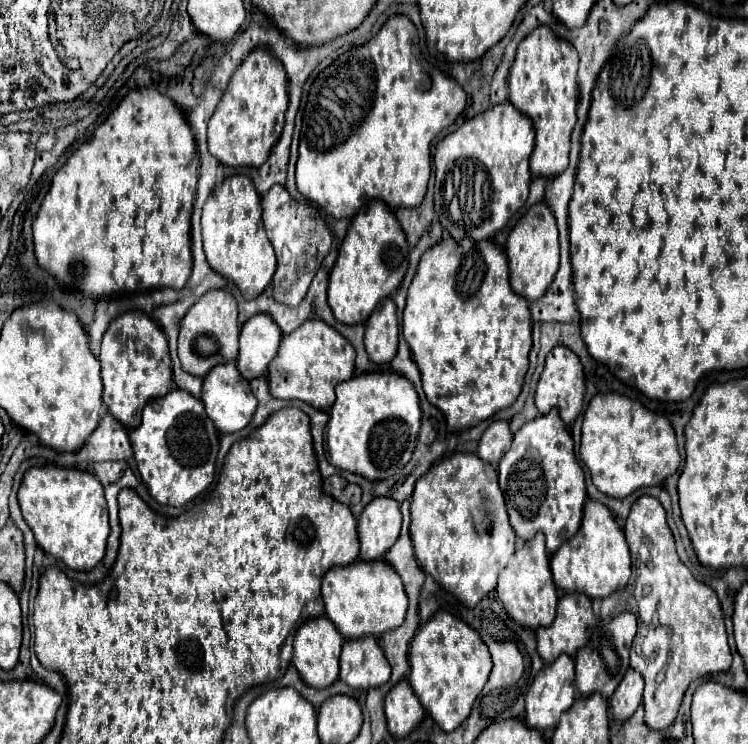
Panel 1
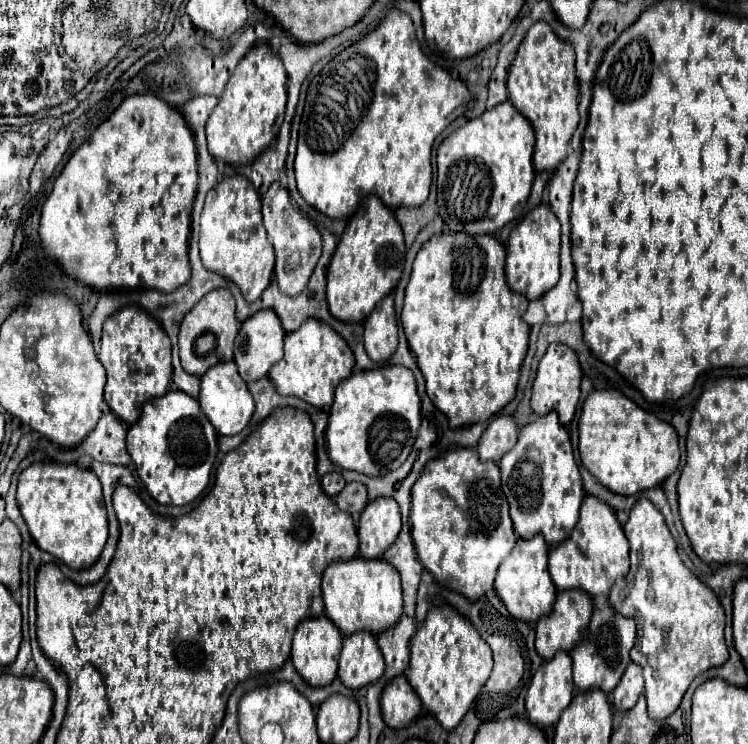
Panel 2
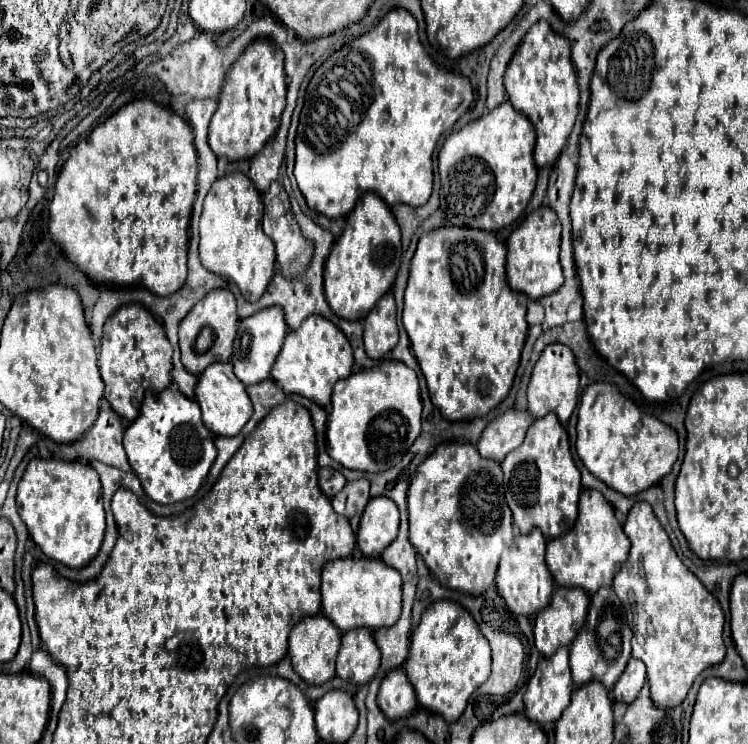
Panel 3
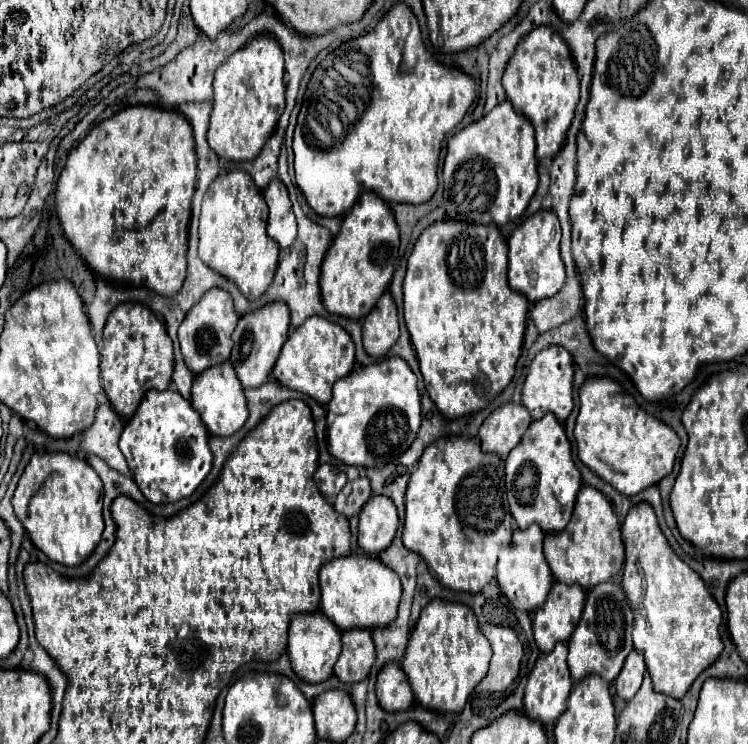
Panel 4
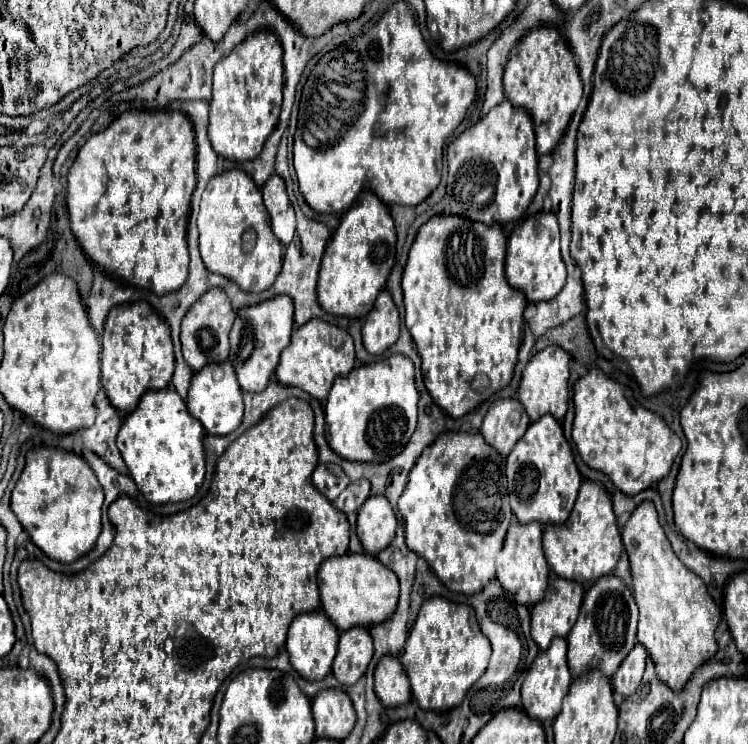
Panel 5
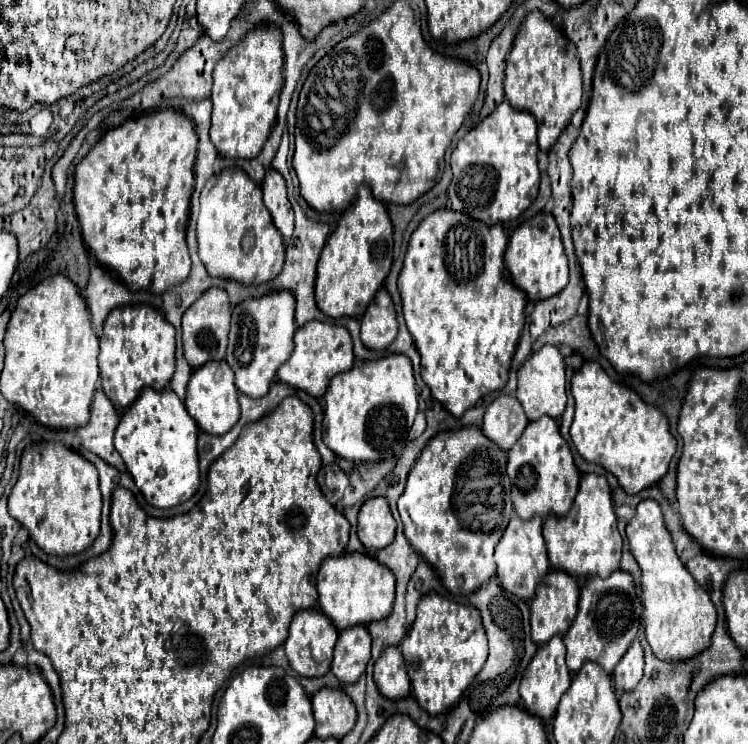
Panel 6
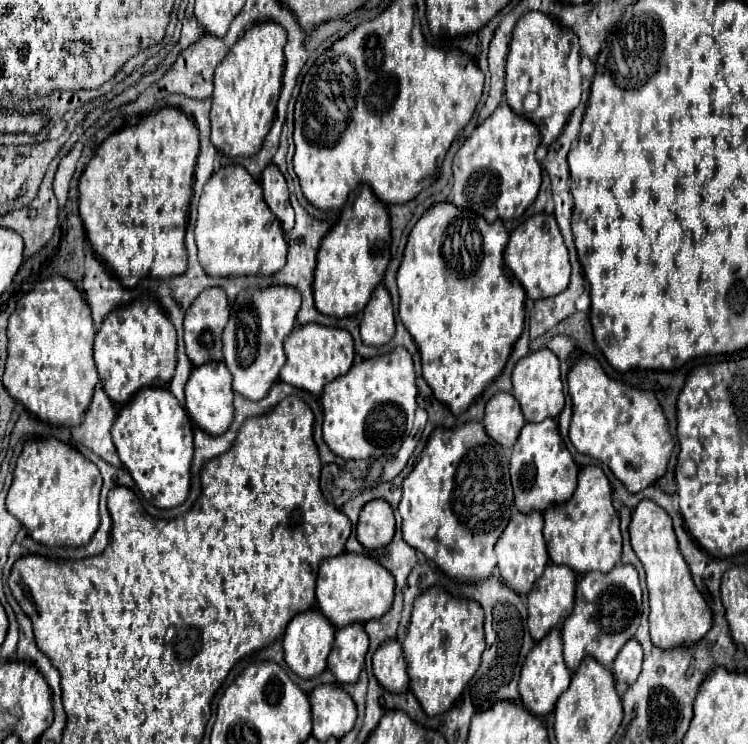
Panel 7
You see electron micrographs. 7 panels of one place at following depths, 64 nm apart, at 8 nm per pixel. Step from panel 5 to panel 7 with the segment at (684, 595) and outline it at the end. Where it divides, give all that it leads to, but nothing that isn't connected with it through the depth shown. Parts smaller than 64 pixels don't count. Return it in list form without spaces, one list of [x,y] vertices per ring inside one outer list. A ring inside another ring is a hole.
[[[642,500],[632,512],[630,542],[646,570],[652,642],[660,648],[672,648],[700,640],[712,626],[712,610],[692,582],[692,574],[684,556],[680,554],[670,516],[652,500]]]

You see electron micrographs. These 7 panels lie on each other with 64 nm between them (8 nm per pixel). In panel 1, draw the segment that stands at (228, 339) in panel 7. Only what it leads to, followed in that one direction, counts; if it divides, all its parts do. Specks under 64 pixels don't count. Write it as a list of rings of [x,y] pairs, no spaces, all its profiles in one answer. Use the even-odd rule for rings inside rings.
[[[252,316],[240,332],[240,354],[238,368],[246,380],[254,380],[266,374],[270,360],[276,358],[280,348],[282,332],[278,324],[272,324],[272,316]]]

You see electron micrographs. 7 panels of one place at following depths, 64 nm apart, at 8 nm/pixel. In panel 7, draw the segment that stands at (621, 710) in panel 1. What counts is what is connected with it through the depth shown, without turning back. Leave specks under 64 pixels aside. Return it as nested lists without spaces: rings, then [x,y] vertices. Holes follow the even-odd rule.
[[[632,638],[618,652],[612,664],[612,674],[618,682],[632,684],[638,678],[640,670],[642,670],[642,648],[640,648],[640,642]]]

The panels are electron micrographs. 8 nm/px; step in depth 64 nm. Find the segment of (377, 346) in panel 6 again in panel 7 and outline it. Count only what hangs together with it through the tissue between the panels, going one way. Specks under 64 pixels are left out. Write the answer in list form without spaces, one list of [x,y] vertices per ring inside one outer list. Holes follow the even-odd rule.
[[[384,284],[376,286],[364,308],[360,336],[368,346],[382,346],[394,336],[394,308]]]

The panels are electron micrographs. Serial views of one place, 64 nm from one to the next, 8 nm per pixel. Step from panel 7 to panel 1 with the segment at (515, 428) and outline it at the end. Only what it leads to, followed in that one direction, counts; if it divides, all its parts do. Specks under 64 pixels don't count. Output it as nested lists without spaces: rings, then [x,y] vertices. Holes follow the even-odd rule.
[[[494,420],[482,434],[480,446],[478,446],[478,456],[484,462],[490,462],[492,466],[498,466],[500,458],[508,452],[512,446],[512,432],[508,420]]]

